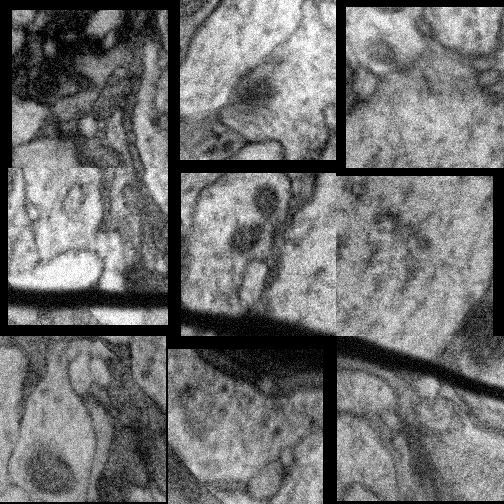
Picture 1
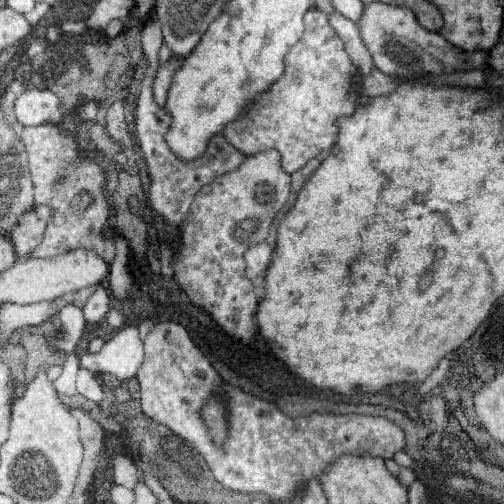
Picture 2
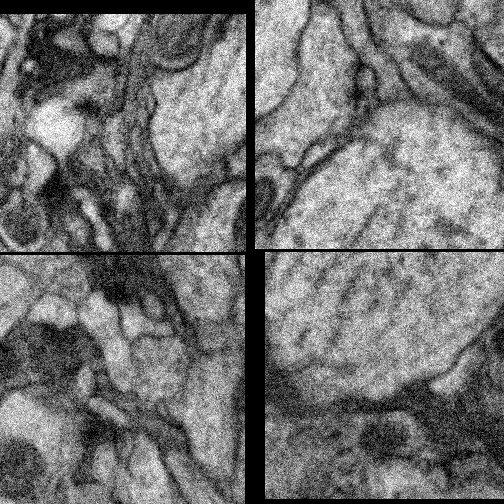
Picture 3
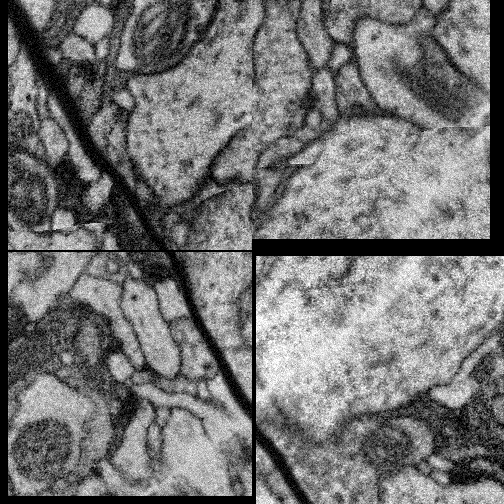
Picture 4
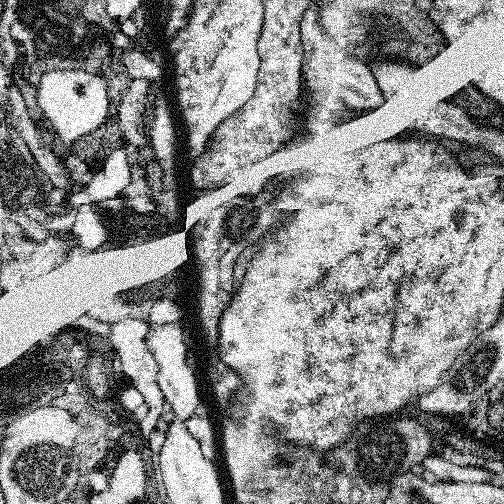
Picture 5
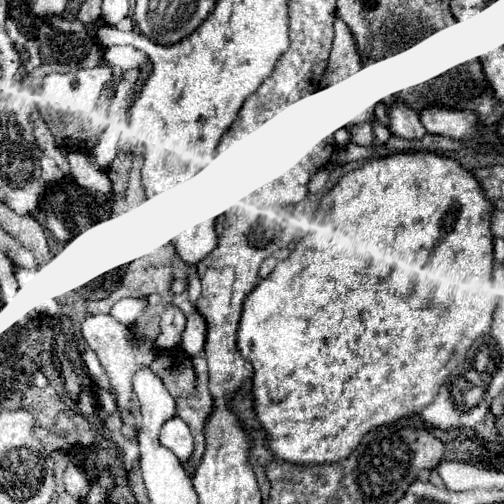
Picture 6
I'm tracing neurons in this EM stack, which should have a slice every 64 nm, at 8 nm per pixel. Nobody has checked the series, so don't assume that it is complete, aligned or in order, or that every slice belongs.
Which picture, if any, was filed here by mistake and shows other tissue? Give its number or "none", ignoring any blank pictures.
none

